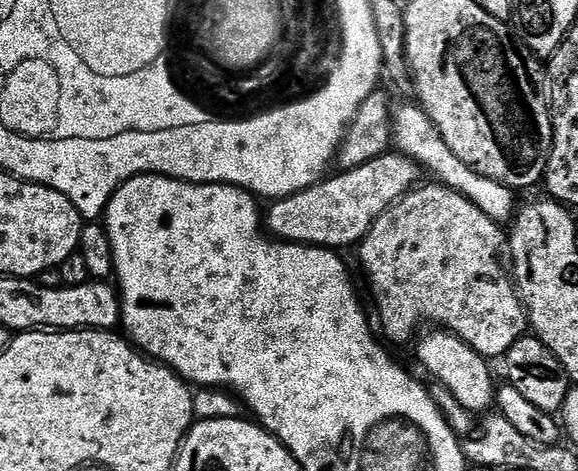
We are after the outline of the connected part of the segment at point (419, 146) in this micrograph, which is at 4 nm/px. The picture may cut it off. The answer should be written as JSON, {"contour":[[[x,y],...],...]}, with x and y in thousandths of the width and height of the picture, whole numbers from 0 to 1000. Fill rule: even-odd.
{"contour":[[[694,221],[689,234],[682,231],[676,242],[676,310],[685,325],[696,327],[699,335],[709,335],[721,346],[730,363],[744,361],[761,393],[773,395],[780,403],[791,403],[815,433],[822,433],[851,471],[874,476],[889,461],[896,444],[896,414],[888,397],[872,395],[829,365],[822,365],[808,348],[787,331],[773,314],[766,289],[758,280],[754,263],[737,246],[734,234],[721,221]]]}

